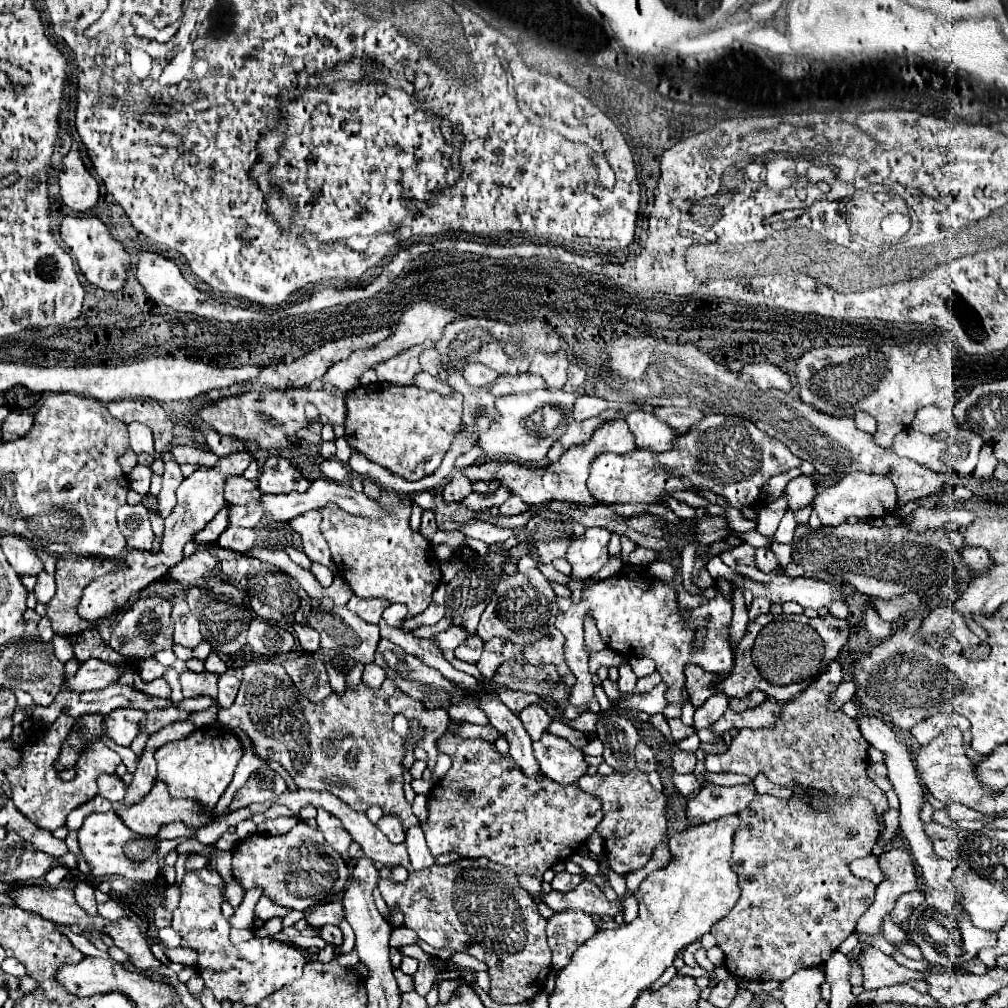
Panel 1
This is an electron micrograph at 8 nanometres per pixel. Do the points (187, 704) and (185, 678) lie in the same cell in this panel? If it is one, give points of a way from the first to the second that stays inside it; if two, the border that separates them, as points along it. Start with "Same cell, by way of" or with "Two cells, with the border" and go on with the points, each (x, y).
Two cells, with the border (185, 698), (208, 696), (216, 700)

